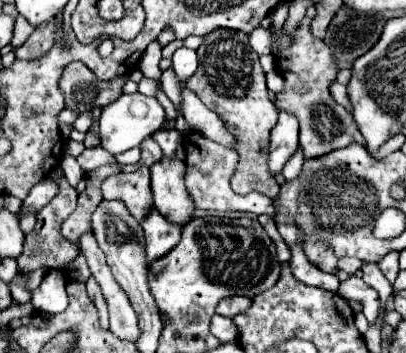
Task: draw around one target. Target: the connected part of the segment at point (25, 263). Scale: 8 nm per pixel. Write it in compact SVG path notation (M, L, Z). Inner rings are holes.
M58 167L51 171L48 176L54 179L59 184L59 192L57 196L37 214L37 222L35 222L35 228L33 232L29 232L25 236L25 250L23 254L17 258L17 264L19 264L19 272L33 272L37 268L67 268L69 262L73 262L77 256L79 256L79 250L67 242L63 236L61 236L61 224L67 220L67 216L75 210L77 206L77 192L71 188L71 185L67 182L64 172L61 167Z

